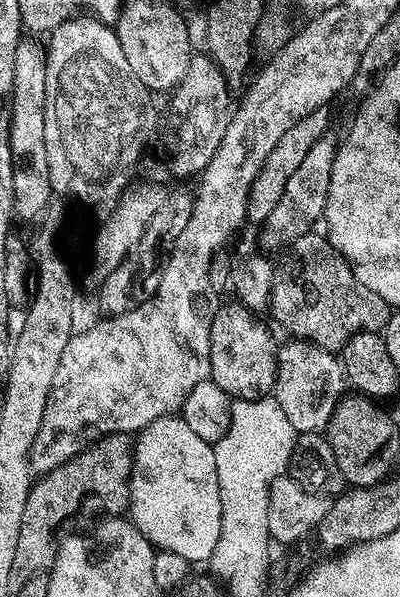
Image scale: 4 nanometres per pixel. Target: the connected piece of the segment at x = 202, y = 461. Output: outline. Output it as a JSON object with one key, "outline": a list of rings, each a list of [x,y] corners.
{"outline":[[[181,416],[156,419],[137,434],[134,441],[134,466],[130,472],[130,508],[133,528],[150,540],[158,549],[167,549],[191,563],[209,562],[220,538],[220,485],[217,482],[214,445],[200,439]]]}

